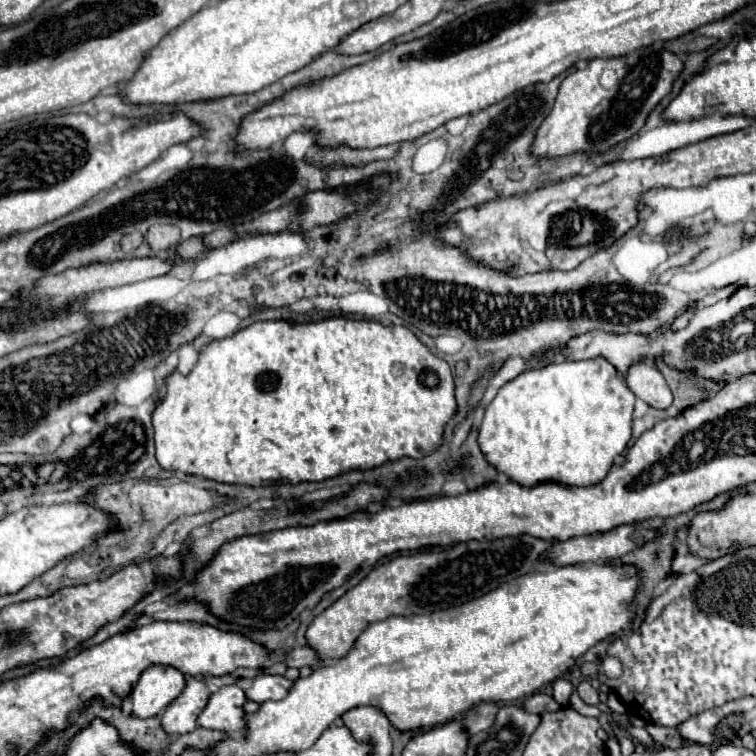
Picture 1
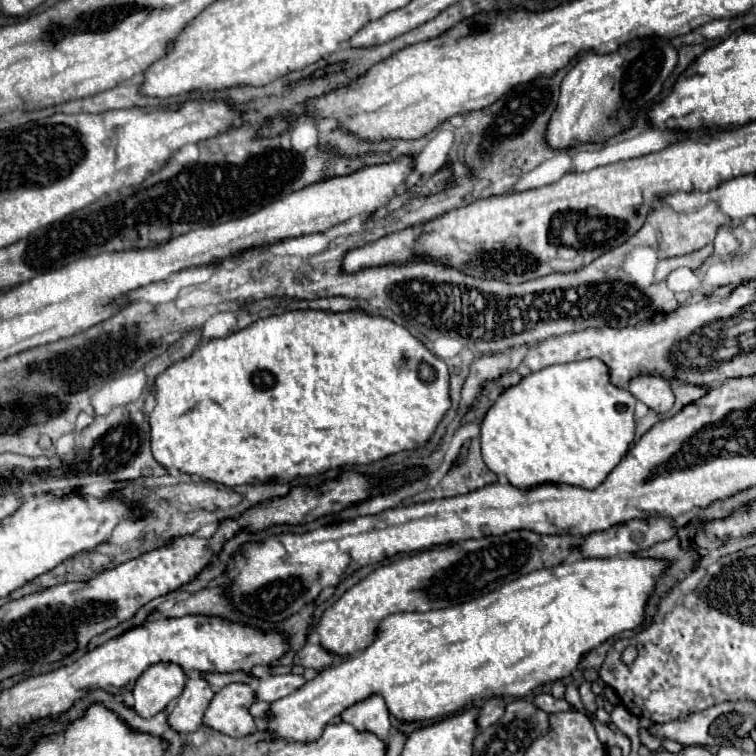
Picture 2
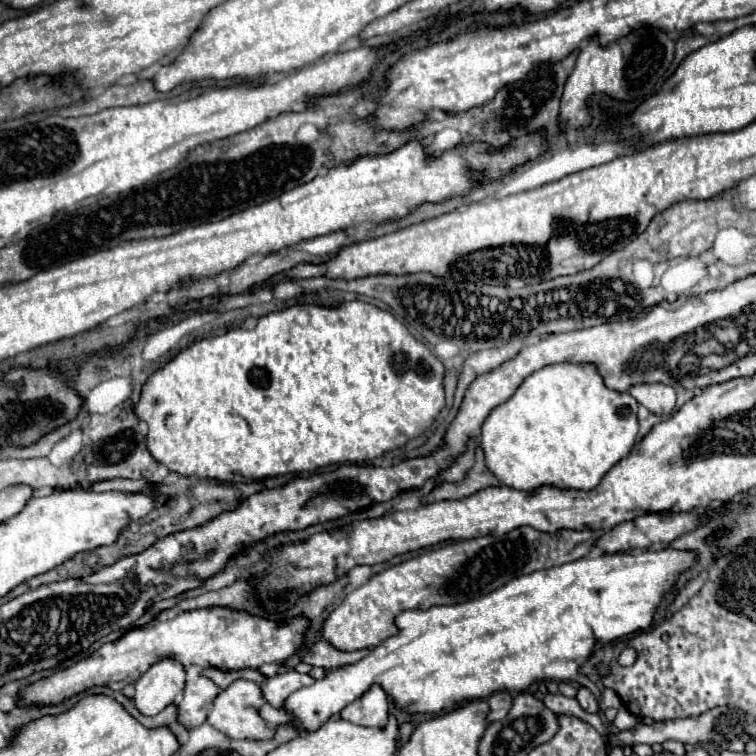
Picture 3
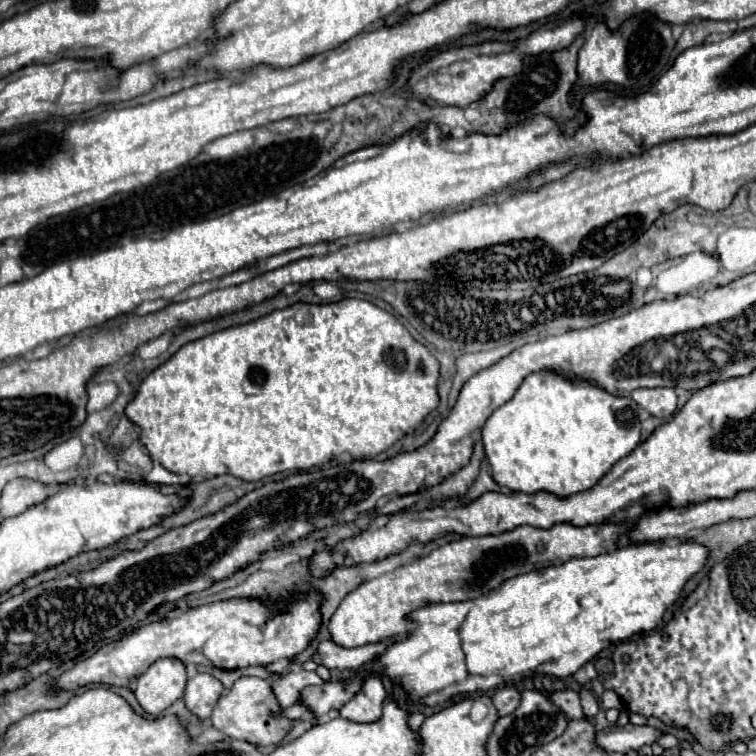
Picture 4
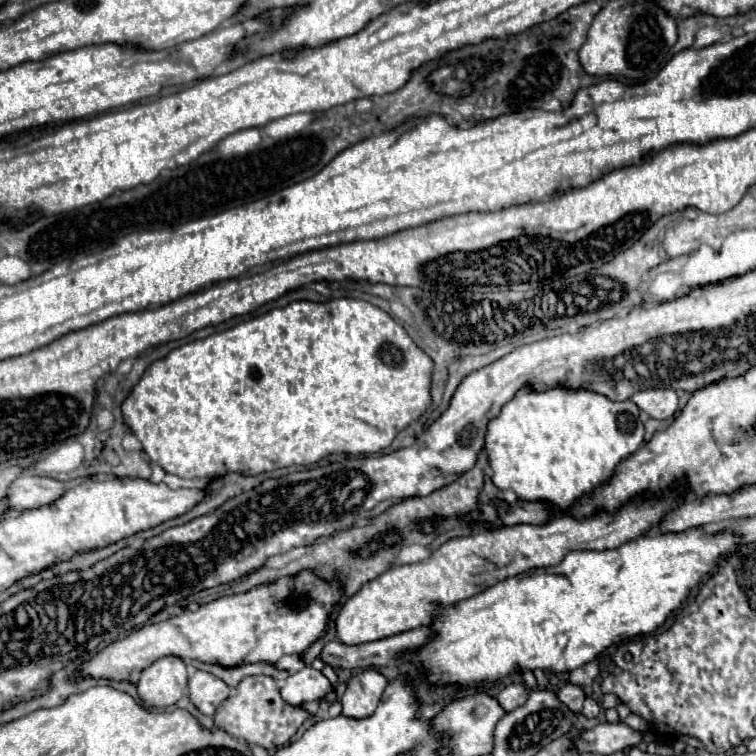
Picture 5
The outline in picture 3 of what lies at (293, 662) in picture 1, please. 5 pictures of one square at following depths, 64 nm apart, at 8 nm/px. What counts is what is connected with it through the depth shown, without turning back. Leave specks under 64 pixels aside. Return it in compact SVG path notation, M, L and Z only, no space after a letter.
M320 640L304 654L304 662L312 664L312 666L320 666L324 670L336 670L346 664L356 664L358 660L362 660L362 656L366 656L366 652L368 650L342 652L342 650L334 648L332 644L326 644L326 640Z

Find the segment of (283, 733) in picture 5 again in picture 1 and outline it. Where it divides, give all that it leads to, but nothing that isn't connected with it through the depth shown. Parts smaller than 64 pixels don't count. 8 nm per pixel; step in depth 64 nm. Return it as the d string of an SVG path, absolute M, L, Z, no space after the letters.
M222 686L216 694L210 696L206 708L198 716L198 724L210 730L220 730L230 736L246 732L246 712L244 712L246 694L240 686Z

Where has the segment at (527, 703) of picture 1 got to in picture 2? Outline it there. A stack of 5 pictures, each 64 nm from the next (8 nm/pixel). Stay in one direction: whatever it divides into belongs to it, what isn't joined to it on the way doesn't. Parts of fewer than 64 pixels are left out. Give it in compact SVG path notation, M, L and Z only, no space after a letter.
M540 694L532 700L540 710L548 712L548 714L554 714L554 712L566 712L566 710L574 710L566 700L562 698L554 698L552 694Z

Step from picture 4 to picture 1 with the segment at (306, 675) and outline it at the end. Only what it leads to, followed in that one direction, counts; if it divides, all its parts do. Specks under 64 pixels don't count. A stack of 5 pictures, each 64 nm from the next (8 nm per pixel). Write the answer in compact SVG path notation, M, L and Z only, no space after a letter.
M260 674L254 678L254 684L246 690L246 696L250 700L256 700L256 702L282 700L292 686L294 686L294 680L288 680L286 676Z

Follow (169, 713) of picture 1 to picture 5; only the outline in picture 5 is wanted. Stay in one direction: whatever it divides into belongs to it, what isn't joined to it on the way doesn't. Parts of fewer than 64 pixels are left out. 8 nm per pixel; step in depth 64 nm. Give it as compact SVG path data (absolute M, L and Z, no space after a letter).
M198 670L188 680L188 696L202 714L212 716L230 696L230 686L218 676Z

